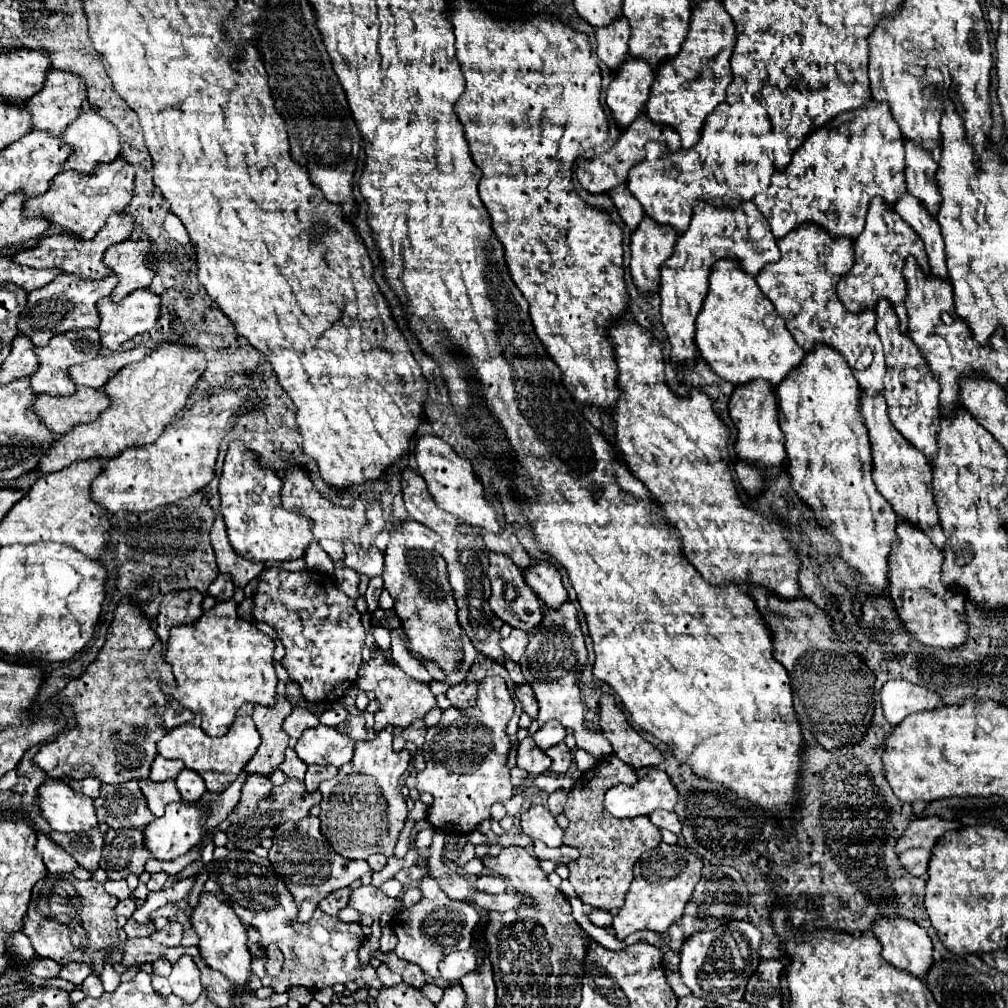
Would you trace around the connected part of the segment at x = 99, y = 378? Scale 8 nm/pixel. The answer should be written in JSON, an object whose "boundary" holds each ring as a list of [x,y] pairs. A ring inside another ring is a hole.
{"boundary":[[[131,349],[131,351],[123,351],[123,353],[109,353],[109,355],[101,355],[95,357],[93,361],[81,363],[81,365],[73,365],[71,367],[71,377],[77,385],[85,385],[85,387],[103,387],[115,373],[119,373],[119,369],[131,361],[139,359],[139,349]]]}

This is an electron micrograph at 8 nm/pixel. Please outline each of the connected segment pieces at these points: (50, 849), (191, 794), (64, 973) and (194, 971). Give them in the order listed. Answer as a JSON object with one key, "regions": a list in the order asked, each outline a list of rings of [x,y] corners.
{"regions":[[[[37,831],[37,851],[41,853],[49,873],[71,873],[77,867],[77,861],[73,861],[69,853],[65,853],[55,841],[51,841],[41,831]]],[[[183,769],[179,773],[179,777],[175,779],[175,783],[177,783],[177,789],[179,789],[181,797],[189,803],[193,803],[193,801],[197,803],[205,793],[205,783],[201,781],[201,777],[197,773],[193,773],[189,769]]],[[[73,963],[73,965],[65,965],[61,971],[59,971],[59,979],[65,979],[65,981],[71,981],[75,985],[81,985],[85,977],[93,975],[93,969],[89,969],[89,965],[81,965],[81,963]]],[[[183,955],[173,965],[173,971],[169,975],[169,983],[173,987],[173,995],[181,997],[187,1005],[193,1003],[193,1001],[197,1001],[197,997],[203,991],[201,981],[199,981],[199,969],[193,963],[193,959],[187,957],[187,955]]]]}

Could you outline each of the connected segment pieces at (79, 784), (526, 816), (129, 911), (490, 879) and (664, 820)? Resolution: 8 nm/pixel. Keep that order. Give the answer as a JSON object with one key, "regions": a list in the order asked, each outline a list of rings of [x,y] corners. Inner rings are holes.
{"regions":[[[[65,777],[65,779],[61,779],[61,781],[65,781],[75,793],[83,793],[83,795],[87,795],[87,797],[91,797],[91,799],[97,797],[99,787],[101,787],[101,781],[95,779],[95,777],[85,777],[85,779],[81,779],[81,781],[75,781],[75,779],[71,779],[71,777]]],[[[533,805],[521,813],[521,829],[525,835],[543,841],[547,847],[559,847],[563,843],[563,829],[543,805]]],[[[129,897],[129,899],[125,899],[125,901],[119,901],[119,905],[115,907],[115,915],[121,915],[121,917],[131,919],[131,915],[135,913],[135,909],[137,909],[137,903]]],[[[481,875],[477,877],[475,885],[479,891],[485,891],[485,893],[501,893],[507,887],[499,875]]],[[[663,809],[653,811],[653,813],[649,815],[649,819],[651,819],[651,823],[657,825],[659,829],[669,829],[669,831],[673,831],[675,835],[681,833],[681,823],[679,823],[677,815],[671,813],[671,811],[663,811]]]]}

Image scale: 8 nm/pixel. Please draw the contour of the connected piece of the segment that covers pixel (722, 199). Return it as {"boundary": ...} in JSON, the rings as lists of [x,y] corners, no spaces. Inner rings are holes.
{"boundary":[[[753,101],[751,105],[727,102],[718,105],[706,117],[701,141],[693,149],[667,153],[665,145],[651,141],[645,151],[645,161],[629,171],[627,189],[643,205],[647,217],[659,225],[673,227],[677,235],[689,227],[695,201],[735,209],[751,201],[759,191],[765,191],[775,173],[773,131],[761,101]]]}

